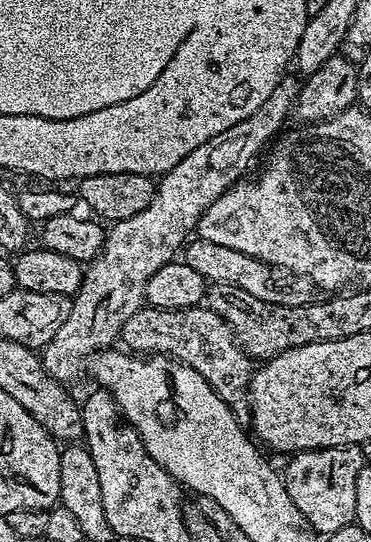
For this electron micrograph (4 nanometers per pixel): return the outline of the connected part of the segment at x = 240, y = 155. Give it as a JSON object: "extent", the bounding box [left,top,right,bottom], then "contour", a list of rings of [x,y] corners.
{"extent":[41,78,299,382],"contour":[[[284,78],[273,94],[269,94],[253,114],[249,114],[249,118],[237,122],[237,126],[229,126],[229,130],[221,130],[217,138],[209,138],[205,146],[197,146],[193,154],[181,158],[171,172],[164,172],[145,210],[112,223],[106,229],[103,249],[86,265],[79,291],[71,301],[69,318],[65,318],[65,326],[61,326],[61,330],[57,330],[41,350],[43,369],[49,376],[60,382],[77,379],[88,356],[112,347],[120,339],[123,323],[129,314],[135,312],[136,305],[103,303],[126,288],[142,289],[161,266],[176,259],[175,251],[179,247],[180,251],[188,237],[198,229],[201,214],[205,214],[210,204],[217,202],[221,194],[238,183],[251,159],[284,131],[283,119],[292,115],[299,89],[298,83]]]}

